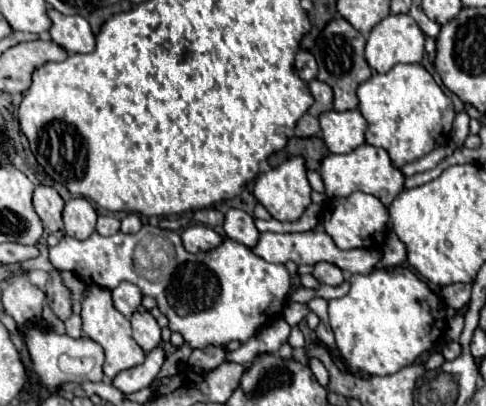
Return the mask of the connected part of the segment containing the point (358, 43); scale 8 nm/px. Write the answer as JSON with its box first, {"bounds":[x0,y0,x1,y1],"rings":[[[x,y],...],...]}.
{"bounds":[313,17,371,111],"rings":[[[343,17],[329,21],[317,39],[317,51],[313,51],[317,65],[319,65],[317,79],[327,83],[333,89],[335,111],[357,109],[359,101],[357,101],[355,91],[363,81],[367,81],[371,77],[371,67],[367,65],[367,61],[363,57],[363,47],[365,47],[365,37],[357,29],[353,29]]]}

